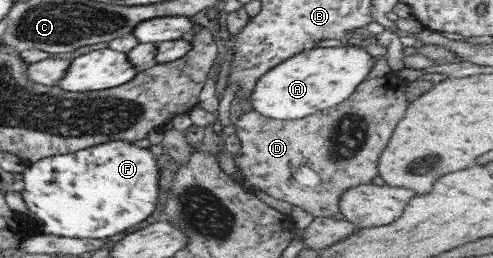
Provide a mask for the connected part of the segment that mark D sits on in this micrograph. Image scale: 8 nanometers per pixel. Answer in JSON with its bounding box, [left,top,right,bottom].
[233,72,408,217]

